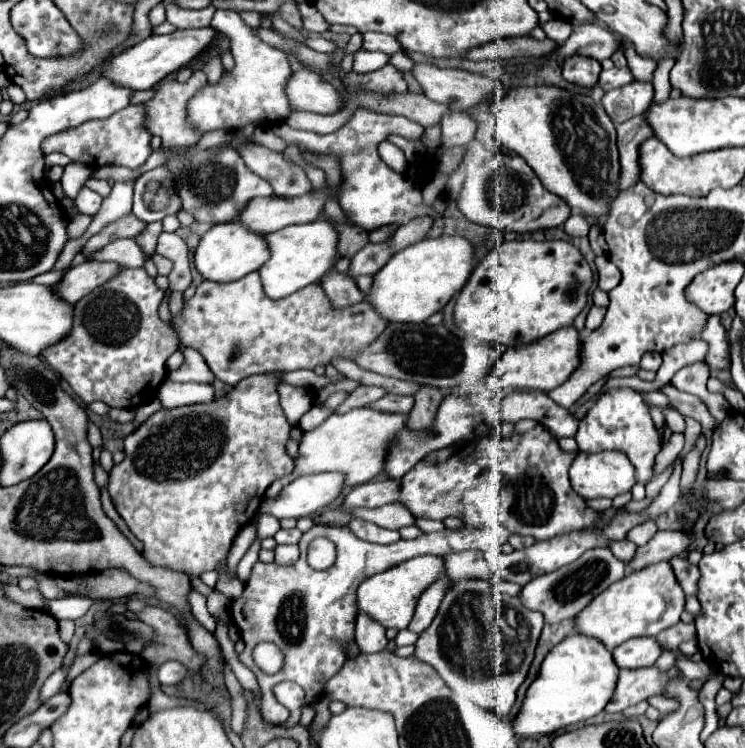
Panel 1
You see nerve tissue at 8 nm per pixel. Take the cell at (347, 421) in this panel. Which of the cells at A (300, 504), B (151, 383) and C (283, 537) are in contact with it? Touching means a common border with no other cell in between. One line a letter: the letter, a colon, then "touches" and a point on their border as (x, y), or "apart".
A: touches (326, 472)
B: apart
C: apart

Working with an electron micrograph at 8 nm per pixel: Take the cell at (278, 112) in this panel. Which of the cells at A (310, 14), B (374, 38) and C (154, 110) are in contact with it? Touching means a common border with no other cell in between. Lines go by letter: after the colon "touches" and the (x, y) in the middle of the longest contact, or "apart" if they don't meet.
A: apart
B: apart
C: touches (185, 112)

